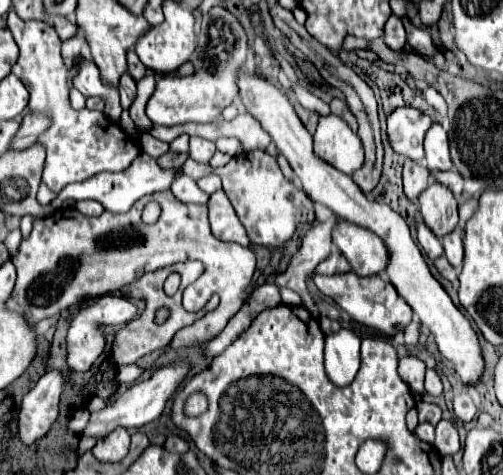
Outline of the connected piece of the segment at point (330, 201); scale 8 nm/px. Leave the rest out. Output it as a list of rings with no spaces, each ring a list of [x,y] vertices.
[[[241,70],[239,72],[239,94],[243,100],[243,108],[261,122],[261,126],[267,130],[271,140],[277,144],[279,152],[289,160],[289,164],[291,164],[299,184],[307,192],[307,196],[311,200],[331,208],[337,216],[369,228],[371,232],[375,232],[385,242],[385,246],[389,250],[389,262],[385,268],[389,282],[395,286],[399,296],[411,306],[411,310],[419,318],[421,326],[429,330],[429,336],[437,344],[437,350],[453,366],[459,380],[469,388],[475,386],[483,374],[483,368],[485,368],[477,332],[471,328],[471,322],[453,304],[449,294],[443,290],[443,286],[429,272],[419,246],[411,238],[407,222],[395,210],[391,210],[387,204],[379,204],[375,200],[369,200],[361,192],[361,188],[353,182],[351,176],[331,168],[331,164],[323,162],[323,158],[319,158],[315,154],[313,136],[305,130],[299,116],[295,114],[293,106],[289,104],[289,100],[285,98],[285,94],[277,86],[259,78],[257,74],[251,74],[249,70]]]

